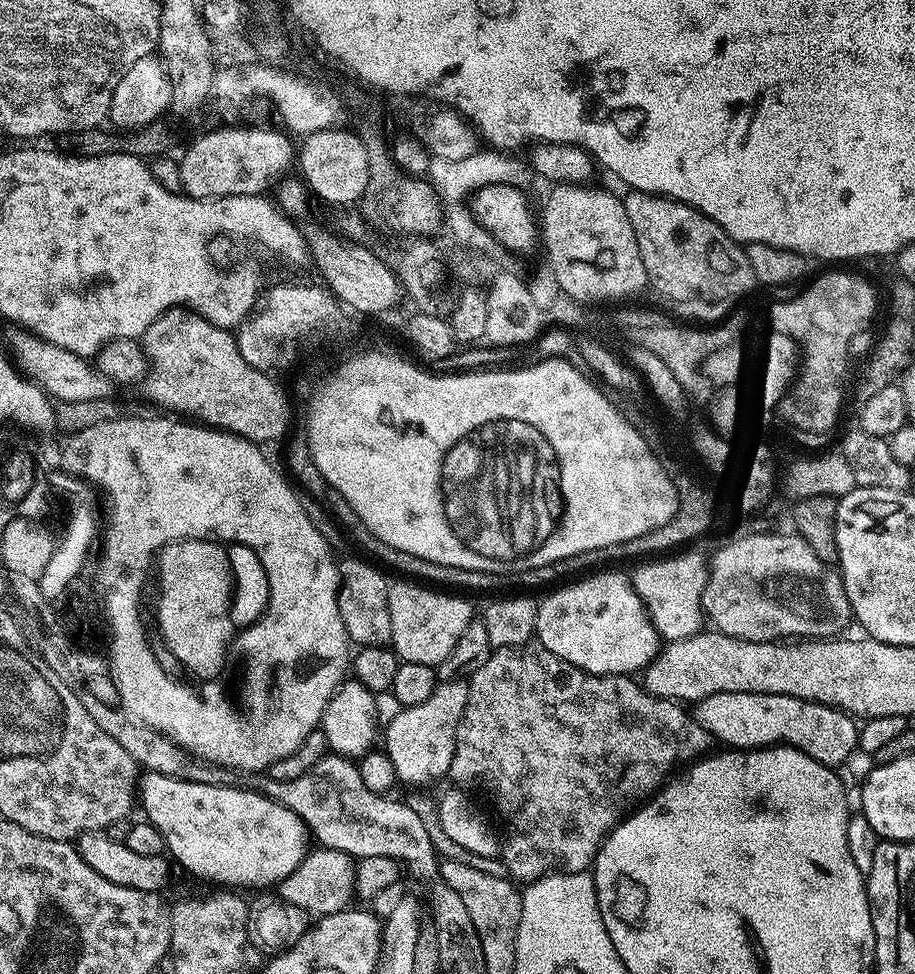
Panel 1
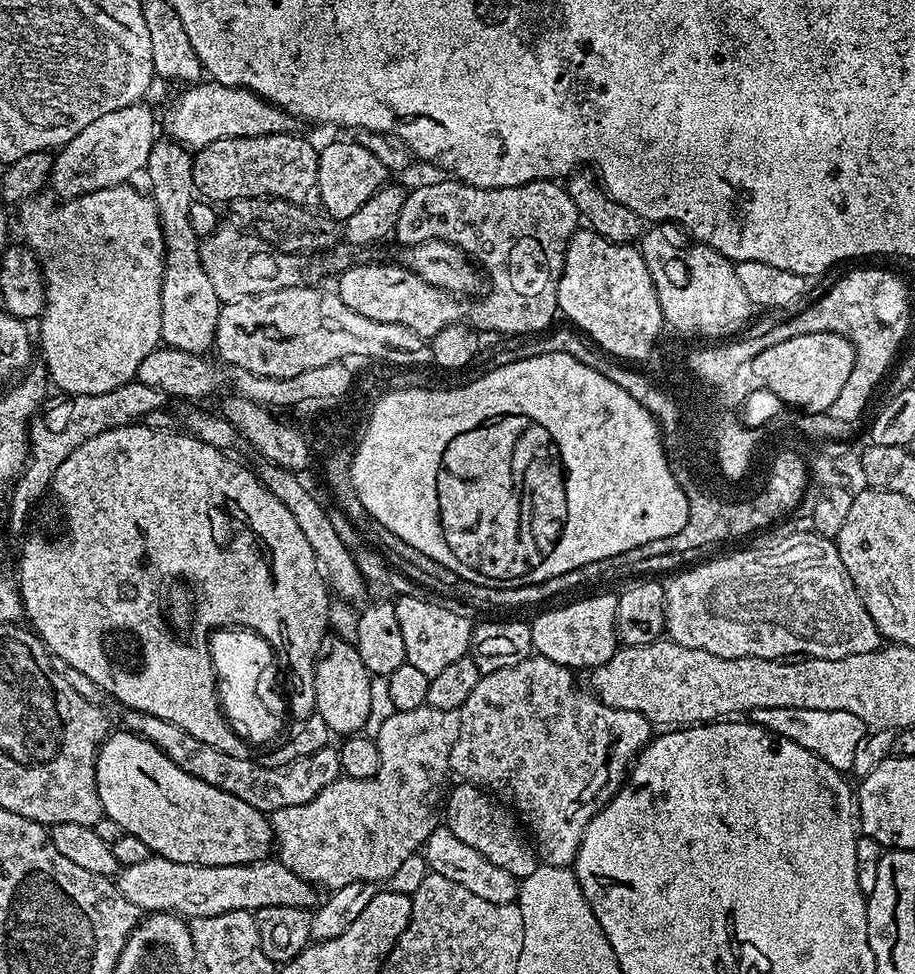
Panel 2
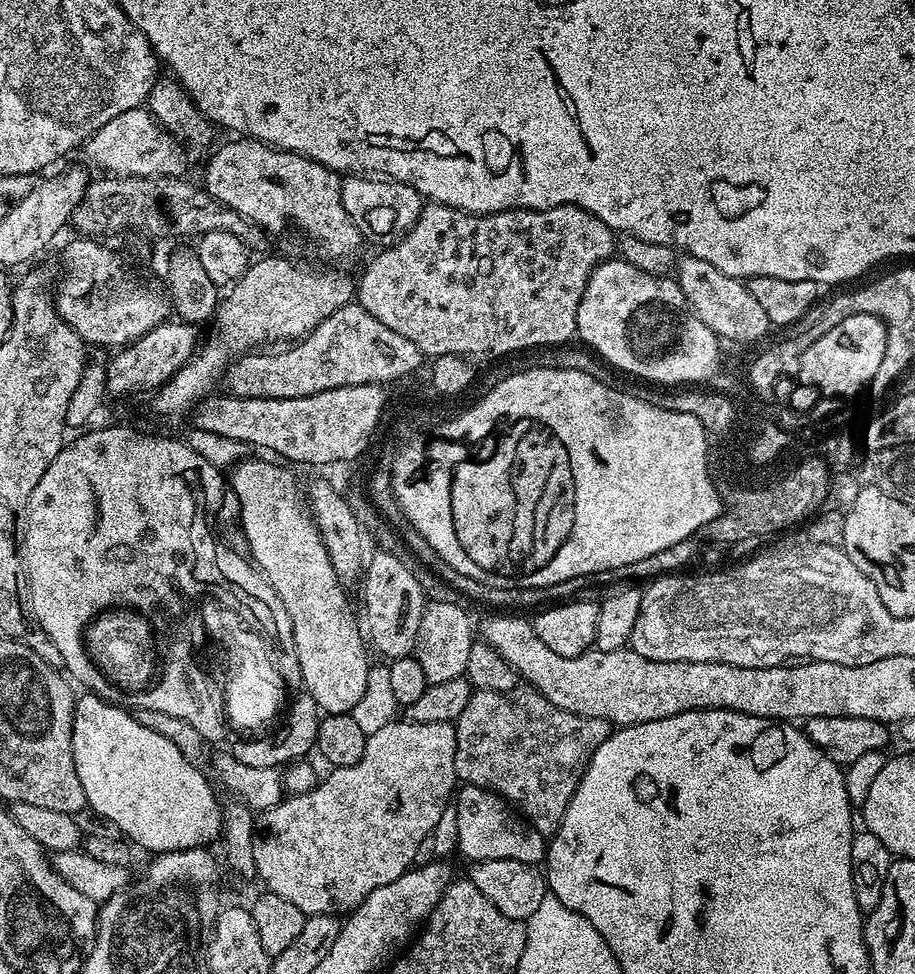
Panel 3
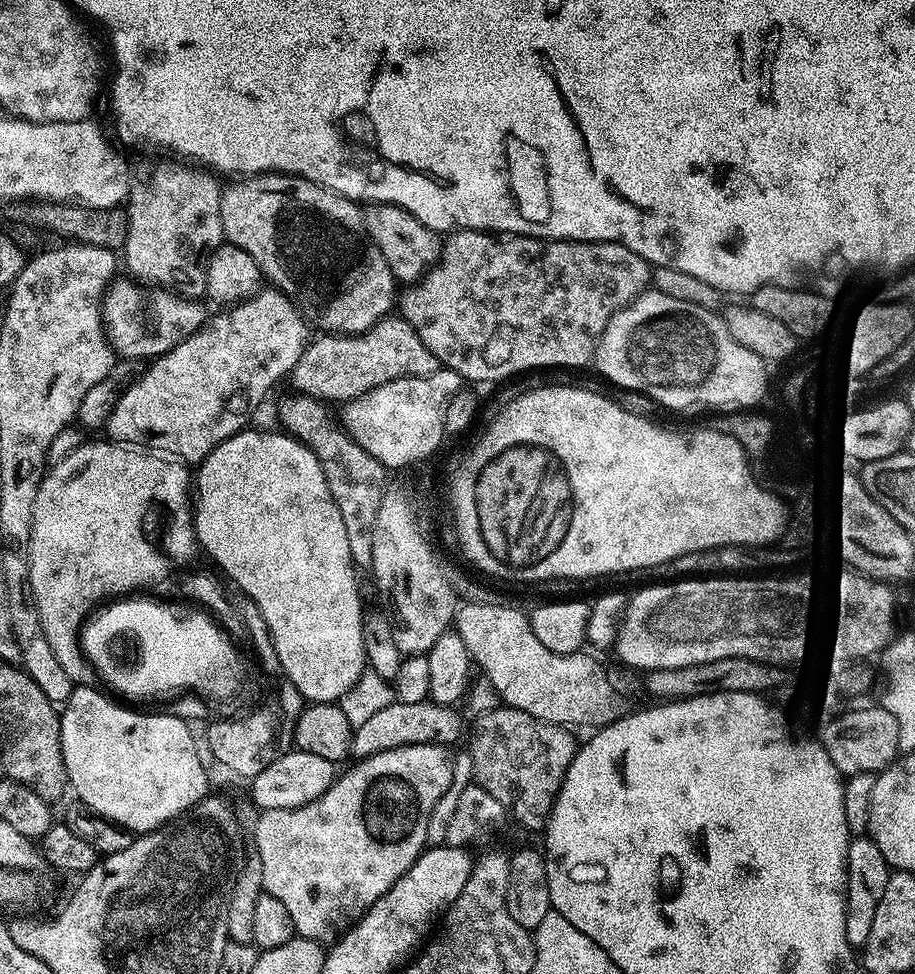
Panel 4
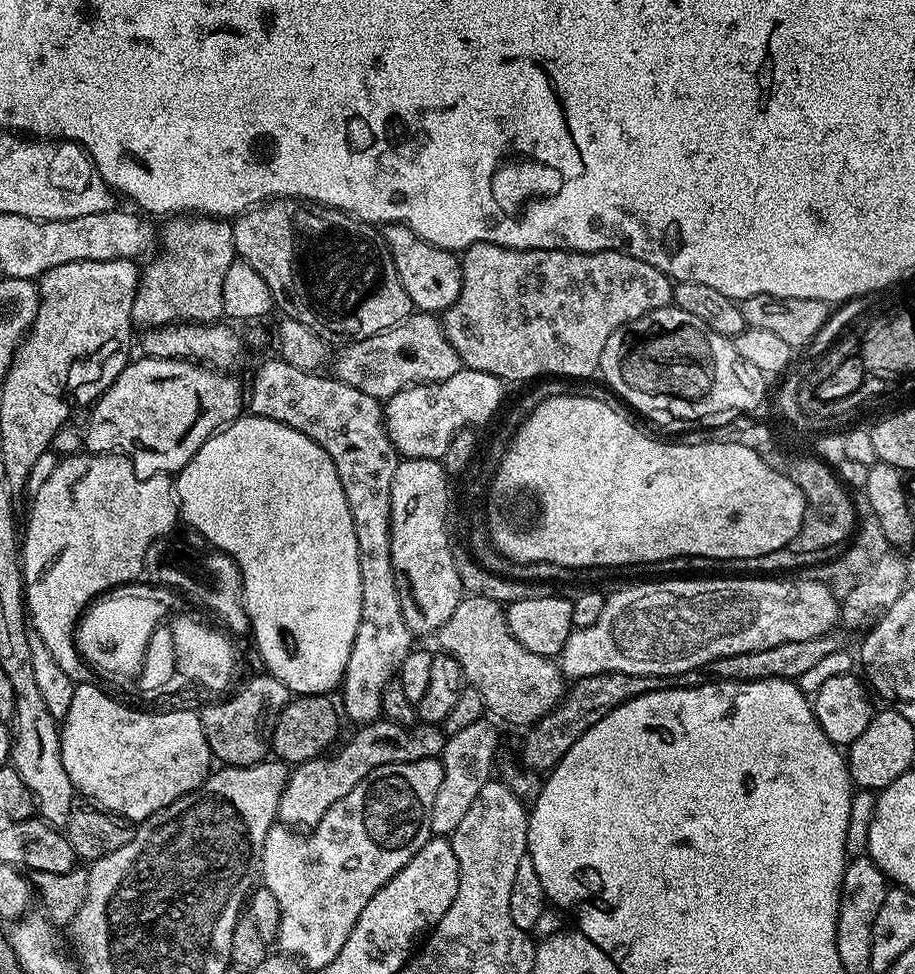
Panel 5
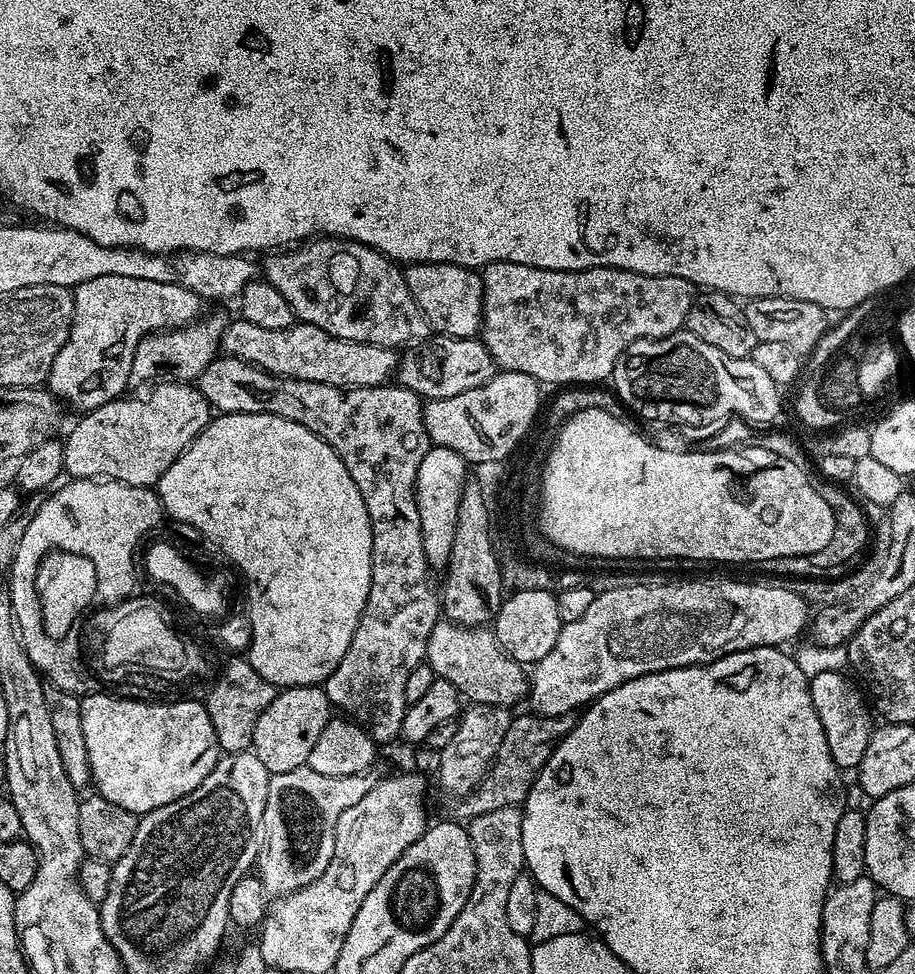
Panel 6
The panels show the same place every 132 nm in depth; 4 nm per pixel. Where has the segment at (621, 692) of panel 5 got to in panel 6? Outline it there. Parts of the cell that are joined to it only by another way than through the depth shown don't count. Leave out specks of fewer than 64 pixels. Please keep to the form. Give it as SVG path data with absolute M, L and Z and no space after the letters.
M517 715L510 722L502 746L498 746L496 756L489 766L479 786L470 795L463 797L456 808L455 815L465 821L473 820L478 814L490 814L490 810L515 808L523 805L528 797L528 791L534 786L538 774L546 766L550 754L554 754L557 744L563 740L564 735L576 725L577 717L567 716L528 716Z

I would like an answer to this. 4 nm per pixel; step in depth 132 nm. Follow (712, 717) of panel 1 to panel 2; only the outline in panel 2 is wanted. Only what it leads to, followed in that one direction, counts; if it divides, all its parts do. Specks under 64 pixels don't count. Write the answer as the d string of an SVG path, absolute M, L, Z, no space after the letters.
M774 706L755 708L750 714L750 720L782 738L790 738L790 742L798 742L802 750L810 750L810 754L822 758L822 762L834 766L842 774L852 772L858 742L866 737L866 726L862 718L846 710L806 710L798 706Z

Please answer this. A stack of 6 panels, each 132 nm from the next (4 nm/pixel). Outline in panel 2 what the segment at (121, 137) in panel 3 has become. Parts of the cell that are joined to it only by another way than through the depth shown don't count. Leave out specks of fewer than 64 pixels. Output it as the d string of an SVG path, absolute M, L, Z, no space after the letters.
M197 82L185 87L184 92L172 104L168 112L168 132L189 150L199 150L226 138L262 138L270 134L292 134L298 121L289 112L283 112L276 104L263 100L248 88L222 86L215 82Z

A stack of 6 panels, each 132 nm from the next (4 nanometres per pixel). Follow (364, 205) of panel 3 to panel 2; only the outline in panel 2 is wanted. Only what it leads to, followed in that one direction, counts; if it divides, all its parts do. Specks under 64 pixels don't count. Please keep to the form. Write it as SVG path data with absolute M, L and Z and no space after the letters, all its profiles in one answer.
M355 139L336 140L325 148L321 147L319 154L319 203L324 204L323 211L327 215L338 221L347 222L389 179L388 169L382 166L382 162L378 162L378 158L374 158L374 154L370 154L370 150L366 150L366 146L362 146Z

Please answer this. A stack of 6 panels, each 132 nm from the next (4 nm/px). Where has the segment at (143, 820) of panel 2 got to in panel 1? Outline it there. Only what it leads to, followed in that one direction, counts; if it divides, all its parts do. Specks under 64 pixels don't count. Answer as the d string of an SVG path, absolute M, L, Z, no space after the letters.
M144 772L138 780L138 800L144 803L143 815L162 834L167 855L177 860L186 871L200 880L209 880L218 886L256 886L262 890L266 884L277 885L294 873L310 851L308 827L294 814L269 796L237 786L206 786L163 776L157 772Z

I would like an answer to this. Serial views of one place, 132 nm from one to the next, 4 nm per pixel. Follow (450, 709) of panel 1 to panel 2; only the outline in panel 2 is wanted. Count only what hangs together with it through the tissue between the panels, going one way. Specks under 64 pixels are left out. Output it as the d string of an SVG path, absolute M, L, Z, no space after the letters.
M423 707L418 710L406 710L405 712L393 711L392 716L388 716L380 724L380 733L375 733L374 739L378 746L378 754L380 755L380 769L378 774L374 774L374 778L366 778L365 780L349 780L341 778L335 780L330 786L326 786L326 790L322 790L310 802L306 802L302 806L286 806L286 810L278 810L271 813L272 835L274 837L275 847L280 848L278 860L286 867L293 871L294 875L302 878L309 883L319 886L324 890L341 888L342 886L350 886L350 882L362 882L370 880L373 882L386 882L394 874L394 870L398 870L398 865L406 862L406 858L419 853L424 847L426 838L430 838L430 834L438 827L436 815L441 815L442 801L446 796L446 787L444 783L450 777L450 750L454 746L454 742L458 738L458 730L460 729L459 711L451 712L450 710L440 710L438 708Z

